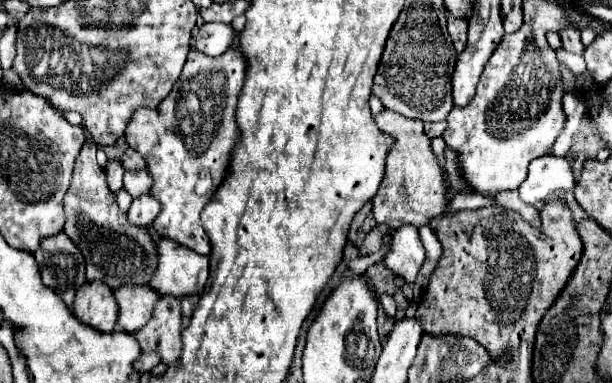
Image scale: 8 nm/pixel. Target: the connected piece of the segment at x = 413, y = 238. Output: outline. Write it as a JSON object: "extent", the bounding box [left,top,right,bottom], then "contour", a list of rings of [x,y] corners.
{"extent":[384,225,426,281],"contour":[[[404,225],[392,233],[390,249],[384,255],[384,265],[404,281],[414,281],[418,269],[424,263],[424,257],[426,251],[418,237],[418,229]]]}

